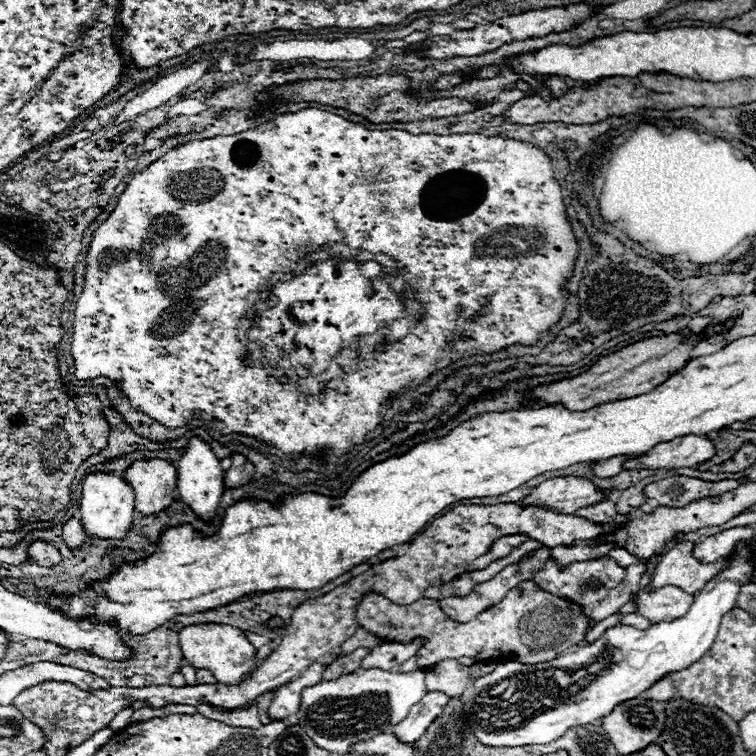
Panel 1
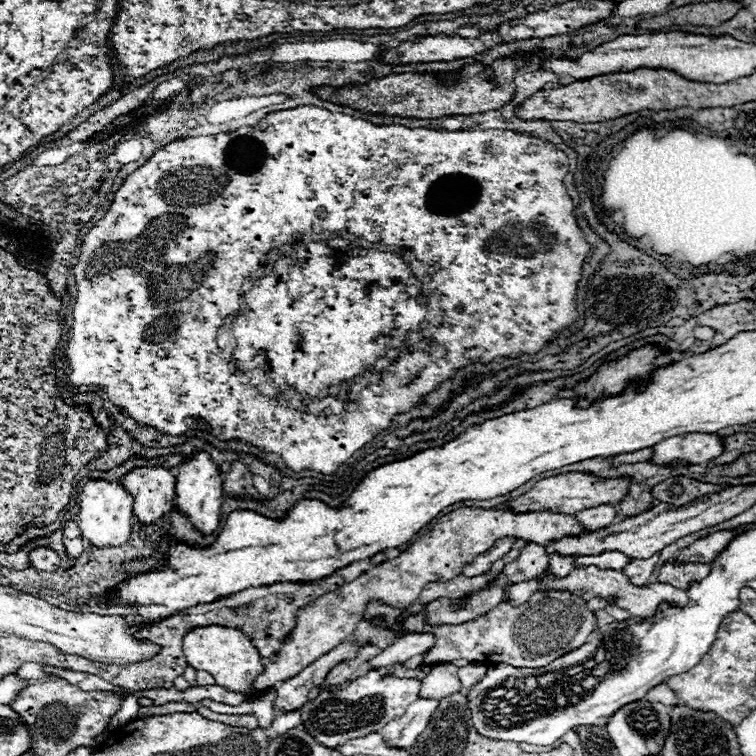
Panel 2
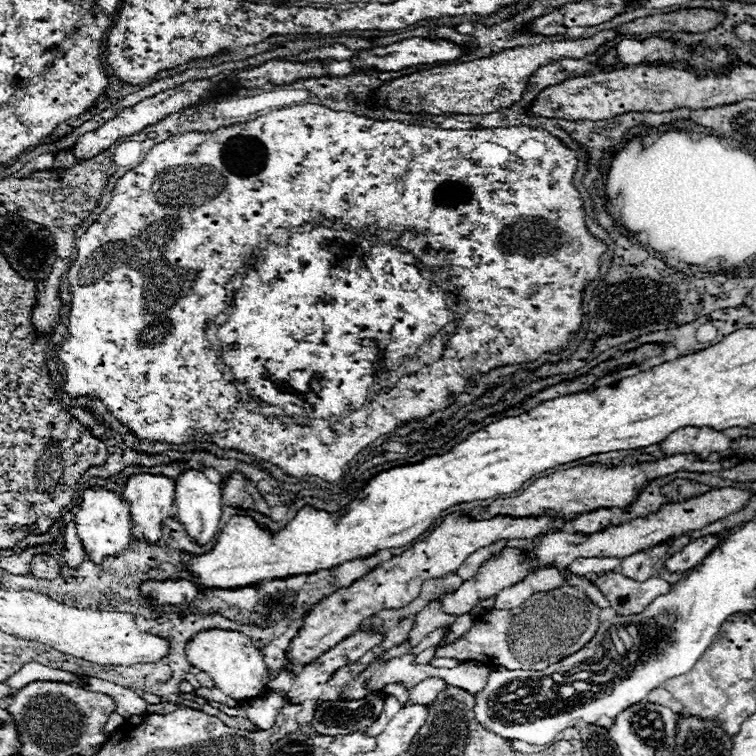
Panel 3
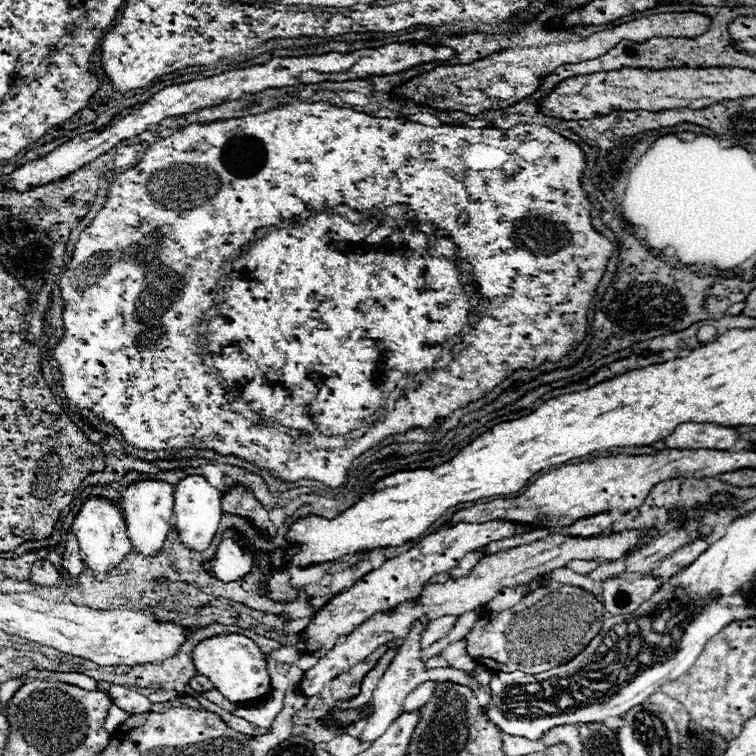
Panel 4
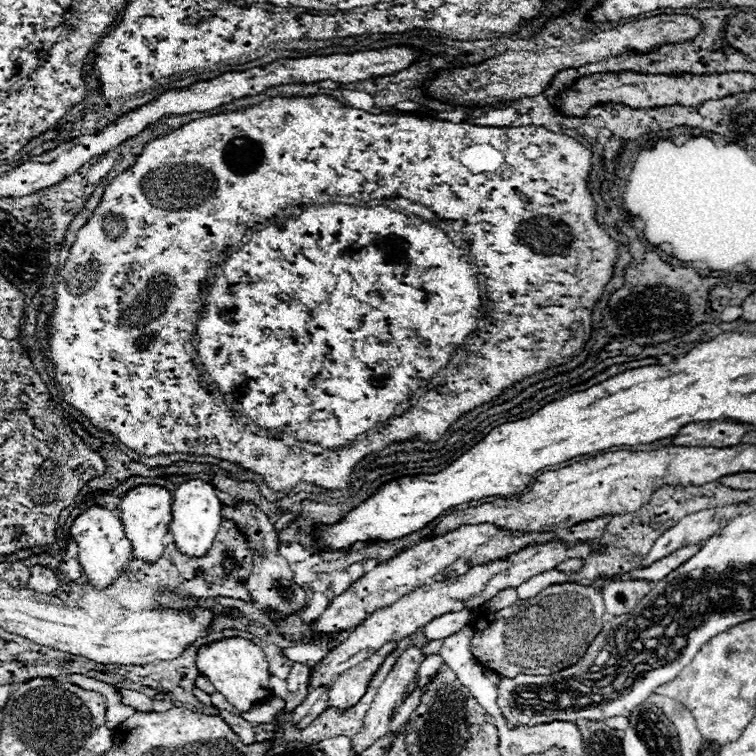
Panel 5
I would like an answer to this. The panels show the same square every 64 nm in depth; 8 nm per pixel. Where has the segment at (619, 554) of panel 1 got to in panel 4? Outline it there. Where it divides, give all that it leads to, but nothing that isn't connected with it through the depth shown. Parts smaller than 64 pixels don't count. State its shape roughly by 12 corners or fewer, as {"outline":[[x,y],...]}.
{"outline":[[572,560],[568,562],[570,570],[576,574],[586,574],[596,568],[598,560]]}

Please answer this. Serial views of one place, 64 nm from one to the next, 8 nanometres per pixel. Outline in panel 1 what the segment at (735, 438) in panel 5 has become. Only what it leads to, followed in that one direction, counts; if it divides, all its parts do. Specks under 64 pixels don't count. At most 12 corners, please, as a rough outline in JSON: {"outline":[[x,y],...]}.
{"outline":[[708,436],[656,444],[624,468],[686,468],[716,454]]}

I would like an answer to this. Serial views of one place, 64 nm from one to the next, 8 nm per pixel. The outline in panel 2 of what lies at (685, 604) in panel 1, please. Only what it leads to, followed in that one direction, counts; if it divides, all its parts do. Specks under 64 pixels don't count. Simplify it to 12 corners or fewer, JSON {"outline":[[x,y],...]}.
{"outline":[[596,566],[544,580],[550,590],[614,598],[632,616],[658,602],[686,604],[686,592],[664,582],[632,584],[620,570]]}

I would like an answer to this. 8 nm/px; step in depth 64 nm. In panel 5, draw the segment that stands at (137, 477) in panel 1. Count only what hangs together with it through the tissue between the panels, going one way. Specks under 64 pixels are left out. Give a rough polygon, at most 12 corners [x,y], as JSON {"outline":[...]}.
{"outline":[[138,486],[122,496],[120,520],[132,556],[164,552],[172,492]]}

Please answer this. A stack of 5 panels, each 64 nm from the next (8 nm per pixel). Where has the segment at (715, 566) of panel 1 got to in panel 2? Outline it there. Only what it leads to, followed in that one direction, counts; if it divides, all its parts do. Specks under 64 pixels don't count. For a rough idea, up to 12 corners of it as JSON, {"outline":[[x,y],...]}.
{"outline":[[668,562],[660,582],[688,588],[708,576],[709,563]]}

